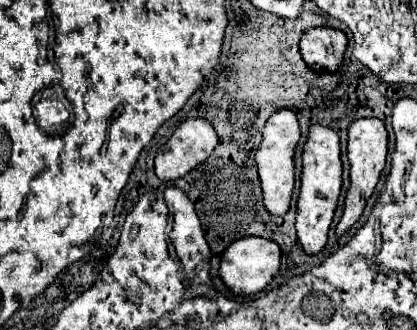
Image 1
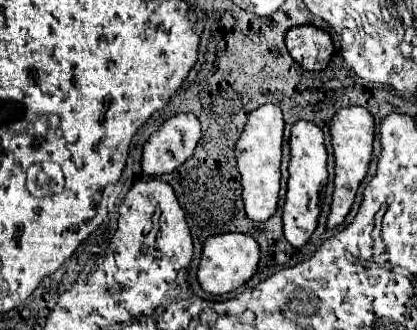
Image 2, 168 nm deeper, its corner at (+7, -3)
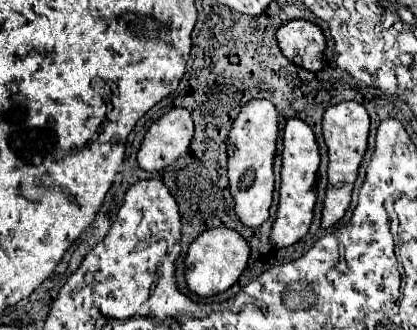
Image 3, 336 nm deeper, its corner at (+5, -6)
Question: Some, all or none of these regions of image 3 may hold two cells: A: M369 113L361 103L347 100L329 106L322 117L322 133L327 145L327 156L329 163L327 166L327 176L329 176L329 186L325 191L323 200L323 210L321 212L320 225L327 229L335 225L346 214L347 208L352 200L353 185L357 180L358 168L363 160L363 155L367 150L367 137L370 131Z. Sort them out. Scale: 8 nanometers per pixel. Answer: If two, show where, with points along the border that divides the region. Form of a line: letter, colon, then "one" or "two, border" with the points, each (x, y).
A: one

